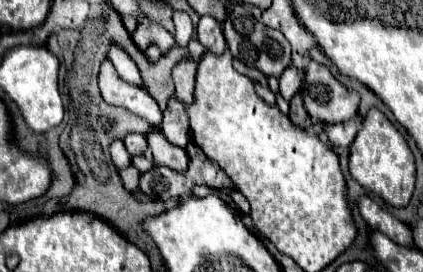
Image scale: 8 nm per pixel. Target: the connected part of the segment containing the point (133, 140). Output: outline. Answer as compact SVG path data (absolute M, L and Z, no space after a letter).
M131 134L123 142L125 142L125 148L131 156L143 154L145 152L145 146L147 146L147 140L145 140L143 134Z

